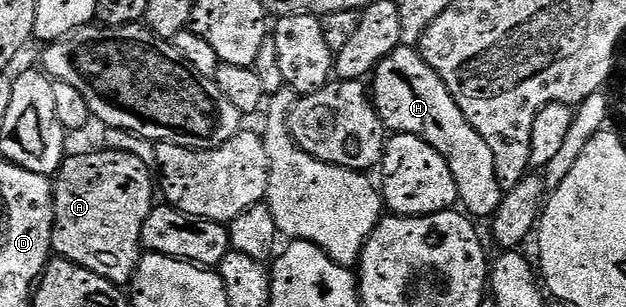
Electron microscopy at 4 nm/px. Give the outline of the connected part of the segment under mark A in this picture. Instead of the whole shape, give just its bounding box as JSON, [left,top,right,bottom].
[51,149,157,284]

